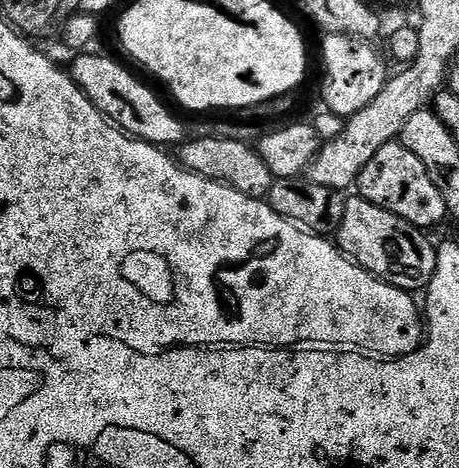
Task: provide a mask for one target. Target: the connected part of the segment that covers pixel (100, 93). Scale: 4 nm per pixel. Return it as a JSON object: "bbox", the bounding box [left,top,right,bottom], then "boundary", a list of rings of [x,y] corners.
{"bbox":[68,53,186,149],"boundary":[[[78,53],[73,56],[74,64],[68,67],[78,88],[96,105],[96,109],[105,115],[115,127],[127,135],[141,139],[143,143],[152,143],[163,149],[177,148],[186,142],[186,127],[162,104],[162,99],[146,83],[141,83],[128,68],[106,55]]]}

